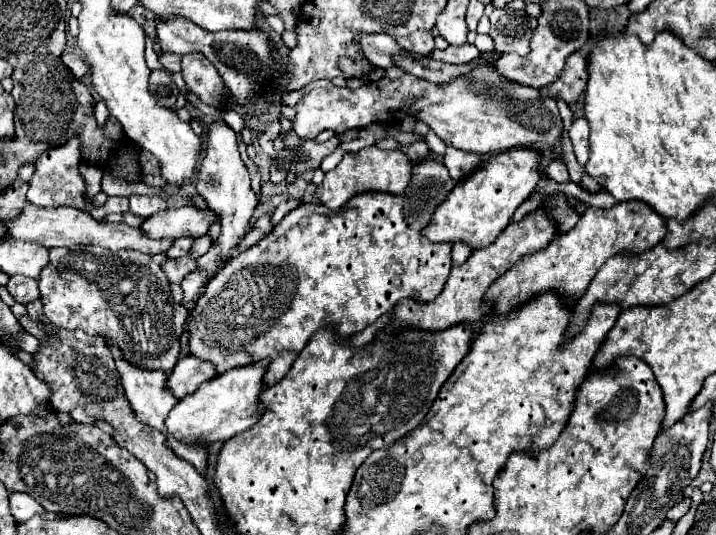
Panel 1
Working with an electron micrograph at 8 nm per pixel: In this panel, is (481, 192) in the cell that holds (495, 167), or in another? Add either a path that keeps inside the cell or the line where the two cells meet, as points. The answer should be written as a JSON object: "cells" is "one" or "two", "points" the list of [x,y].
{"cells":"one","points":[[487,181]]}

